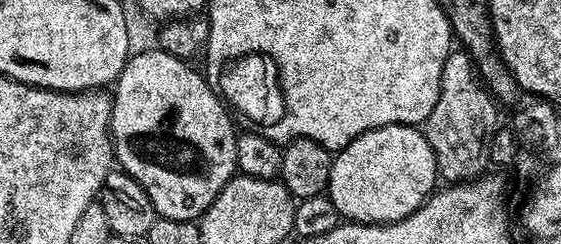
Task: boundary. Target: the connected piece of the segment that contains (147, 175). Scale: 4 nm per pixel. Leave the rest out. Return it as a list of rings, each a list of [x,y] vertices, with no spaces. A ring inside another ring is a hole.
[[[160,48],[146,51],[142,54],[134,54],[129,56],[128,62],[124,65],[123,71],[114,82],[114,90],[111,94],[112,98],[112,144],[114,146],[114,157],[118,162],[119,168],[125,173],[129,173],[139,185],[144,188],[146,195],[150,195],[150,203],[154,203],[157,214],[170,219],[178,219],[179,221],[196,221],[204,216],[204,213],[210,207],[210,203],[214,203],[214,199],[222,191],[222,187],[226,182],[232,180],[237,172],[236,167],[236,139],[238,129],[232,126],[233,118],[230,116],[230,109],[222,100],[219,92],[215,88],[212,89],[207,85],[203,72],[195,73],[193,66],[187,61],[179,61],[174,55],[163,53]]]

